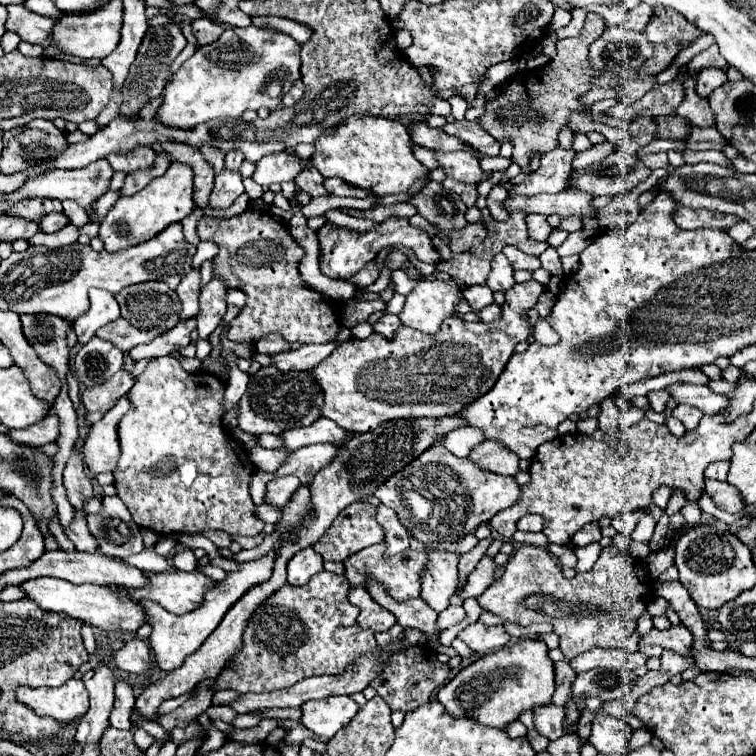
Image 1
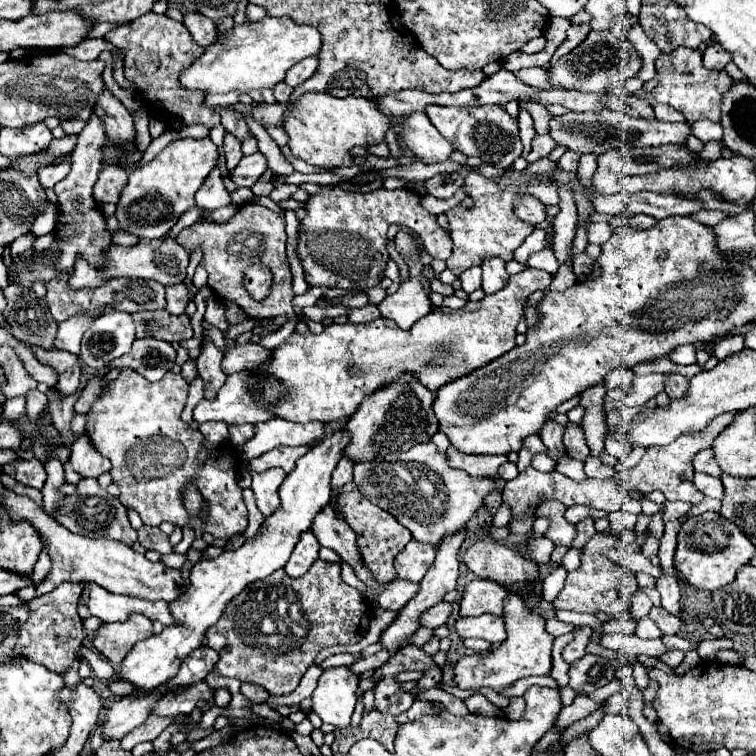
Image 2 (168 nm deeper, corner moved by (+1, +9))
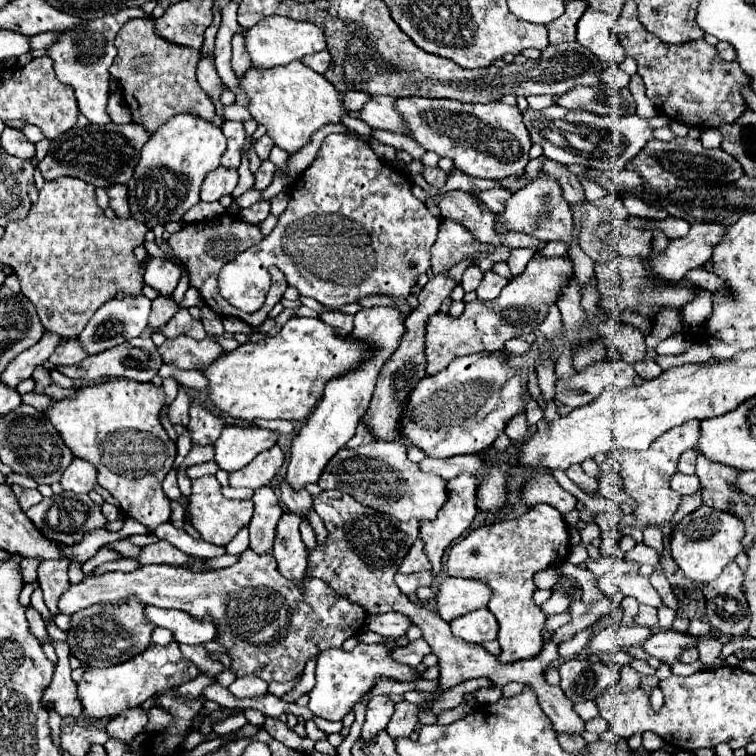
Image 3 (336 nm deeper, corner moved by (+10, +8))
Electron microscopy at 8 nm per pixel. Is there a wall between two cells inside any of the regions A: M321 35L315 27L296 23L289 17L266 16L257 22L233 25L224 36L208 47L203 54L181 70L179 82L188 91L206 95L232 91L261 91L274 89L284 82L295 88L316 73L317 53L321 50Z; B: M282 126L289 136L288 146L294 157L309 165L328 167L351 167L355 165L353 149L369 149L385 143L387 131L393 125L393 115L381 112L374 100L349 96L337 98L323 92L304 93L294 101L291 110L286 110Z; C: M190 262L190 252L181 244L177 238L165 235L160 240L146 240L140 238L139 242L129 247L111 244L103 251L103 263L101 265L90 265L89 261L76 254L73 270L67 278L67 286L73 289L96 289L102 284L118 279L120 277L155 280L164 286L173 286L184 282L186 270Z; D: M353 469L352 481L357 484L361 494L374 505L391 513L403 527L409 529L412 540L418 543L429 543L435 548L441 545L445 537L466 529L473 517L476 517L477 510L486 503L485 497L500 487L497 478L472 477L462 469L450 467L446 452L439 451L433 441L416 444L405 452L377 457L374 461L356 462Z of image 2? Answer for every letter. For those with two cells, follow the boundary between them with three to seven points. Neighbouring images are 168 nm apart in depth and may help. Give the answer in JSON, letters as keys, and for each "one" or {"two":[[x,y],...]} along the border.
{"A":{"two":[[315,55],[312,54],[299,60],[285,74],[284,81]]},"B":"one","C":"one","D":"one"}

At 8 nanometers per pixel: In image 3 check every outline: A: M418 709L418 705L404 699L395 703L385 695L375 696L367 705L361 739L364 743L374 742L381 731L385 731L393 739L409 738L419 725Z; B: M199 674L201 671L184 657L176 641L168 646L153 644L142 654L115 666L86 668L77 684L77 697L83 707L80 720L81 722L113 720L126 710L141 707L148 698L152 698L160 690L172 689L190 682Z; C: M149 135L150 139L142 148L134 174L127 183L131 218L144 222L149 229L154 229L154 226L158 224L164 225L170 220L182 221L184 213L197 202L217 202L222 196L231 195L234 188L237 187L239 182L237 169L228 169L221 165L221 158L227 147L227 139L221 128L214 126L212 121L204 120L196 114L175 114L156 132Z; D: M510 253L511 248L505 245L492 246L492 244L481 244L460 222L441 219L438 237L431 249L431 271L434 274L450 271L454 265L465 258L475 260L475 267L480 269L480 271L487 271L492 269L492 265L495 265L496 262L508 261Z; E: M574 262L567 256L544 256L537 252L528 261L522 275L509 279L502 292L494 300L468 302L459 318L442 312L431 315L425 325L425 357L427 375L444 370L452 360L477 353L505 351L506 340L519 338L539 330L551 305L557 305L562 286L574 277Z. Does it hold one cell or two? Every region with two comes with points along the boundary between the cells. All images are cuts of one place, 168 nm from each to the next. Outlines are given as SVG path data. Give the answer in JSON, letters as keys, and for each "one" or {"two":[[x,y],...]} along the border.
{"A":{"two":[[395,703],[390,717],[385,730]]},"B":"one","C":{"two":[[220,165],[213,169],[203,180],[199,191],[200,200]]},"D":"one","E":"one"}

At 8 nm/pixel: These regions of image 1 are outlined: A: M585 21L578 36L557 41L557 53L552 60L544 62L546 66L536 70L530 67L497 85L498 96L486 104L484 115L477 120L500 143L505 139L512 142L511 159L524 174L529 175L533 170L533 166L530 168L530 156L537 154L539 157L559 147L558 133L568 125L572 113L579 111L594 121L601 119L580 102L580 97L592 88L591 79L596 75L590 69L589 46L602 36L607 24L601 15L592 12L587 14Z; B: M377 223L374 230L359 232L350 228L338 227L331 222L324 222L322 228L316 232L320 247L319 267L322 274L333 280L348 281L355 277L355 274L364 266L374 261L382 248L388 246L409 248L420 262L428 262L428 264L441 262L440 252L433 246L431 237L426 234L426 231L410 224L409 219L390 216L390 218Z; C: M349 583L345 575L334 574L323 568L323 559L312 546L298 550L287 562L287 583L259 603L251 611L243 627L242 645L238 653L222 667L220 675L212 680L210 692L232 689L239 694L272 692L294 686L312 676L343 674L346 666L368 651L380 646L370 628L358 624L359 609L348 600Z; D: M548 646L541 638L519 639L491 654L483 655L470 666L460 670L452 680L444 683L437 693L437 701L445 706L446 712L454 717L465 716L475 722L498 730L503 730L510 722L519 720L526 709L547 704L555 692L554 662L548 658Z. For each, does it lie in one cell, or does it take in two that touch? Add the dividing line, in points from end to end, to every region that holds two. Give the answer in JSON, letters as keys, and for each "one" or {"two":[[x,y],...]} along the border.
{"A":"one","B":"one","C":{"two":[[323,570],[314,573],[303,585],[294,586],[287,583]]},"D":"one"}

